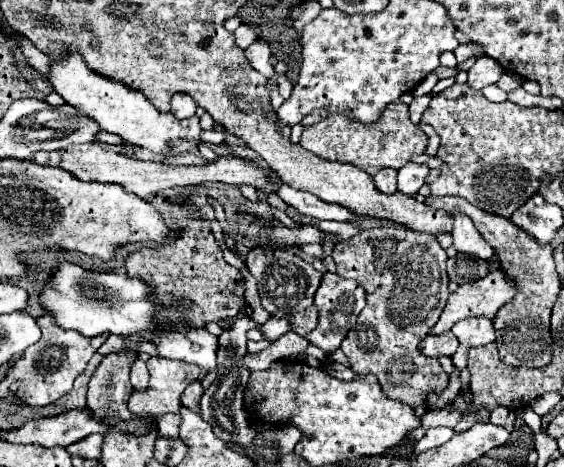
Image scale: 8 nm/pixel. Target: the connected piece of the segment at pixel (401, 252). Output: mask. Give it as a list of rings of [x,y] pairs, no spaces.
[[[369,228],[361,230],[357,236],[345,242],[337,242],[333,248],[333,260],[337,264],[337,274],[341,278],[357,280],[367,294],[367,306],[357,318],[357,326],[347,334],[341,342],[341,350],[345,352],[351,370],[355,374],[375,374],[383,394],[391,400],[403,402],[413,410],[431,410],[435,408],[441,392],[449,384],[449,374],[441,368],[441,364],[417,348],[421,338],[429,334],[445,302],[449,298],[449,278],[447,278],[447,254],[439,242],[415,242],[415,230],[405,228]]]

